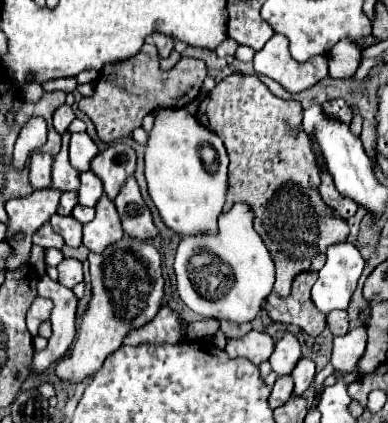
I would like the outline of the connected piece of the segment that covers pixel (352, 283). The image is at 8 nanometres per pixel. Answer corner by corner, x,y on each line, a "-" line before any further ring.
343,242
329,246
327,262
319,270
319,280
311,290
313,304
323,314
333,310
347,310
363,268
365,260
353,244

